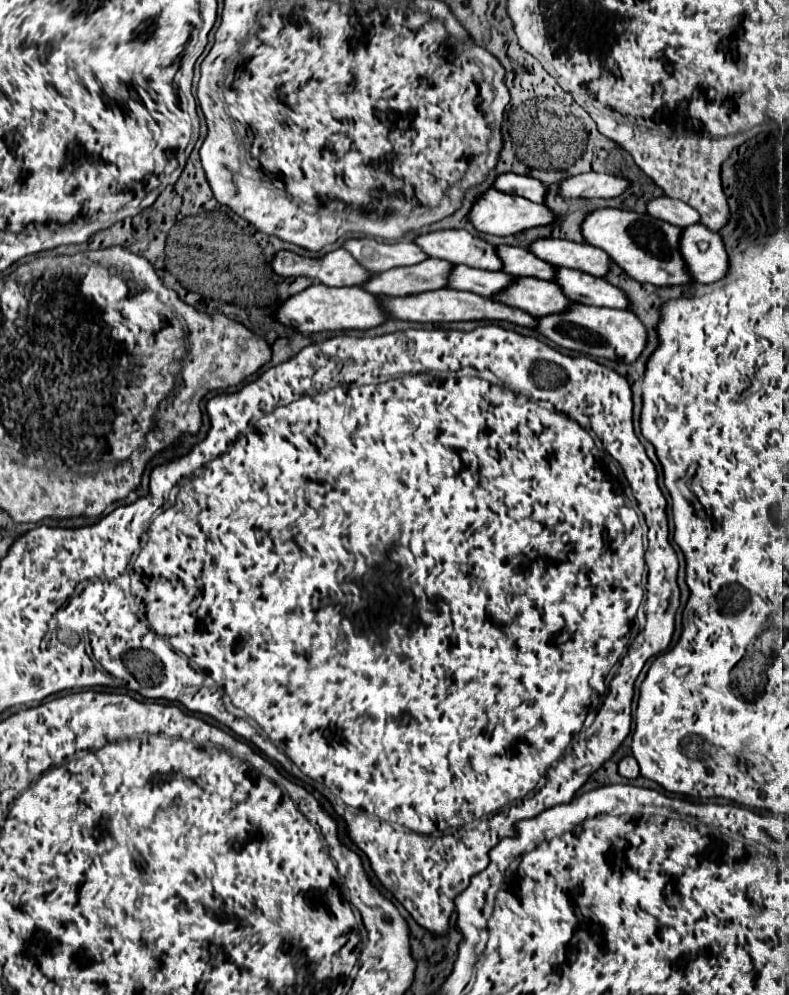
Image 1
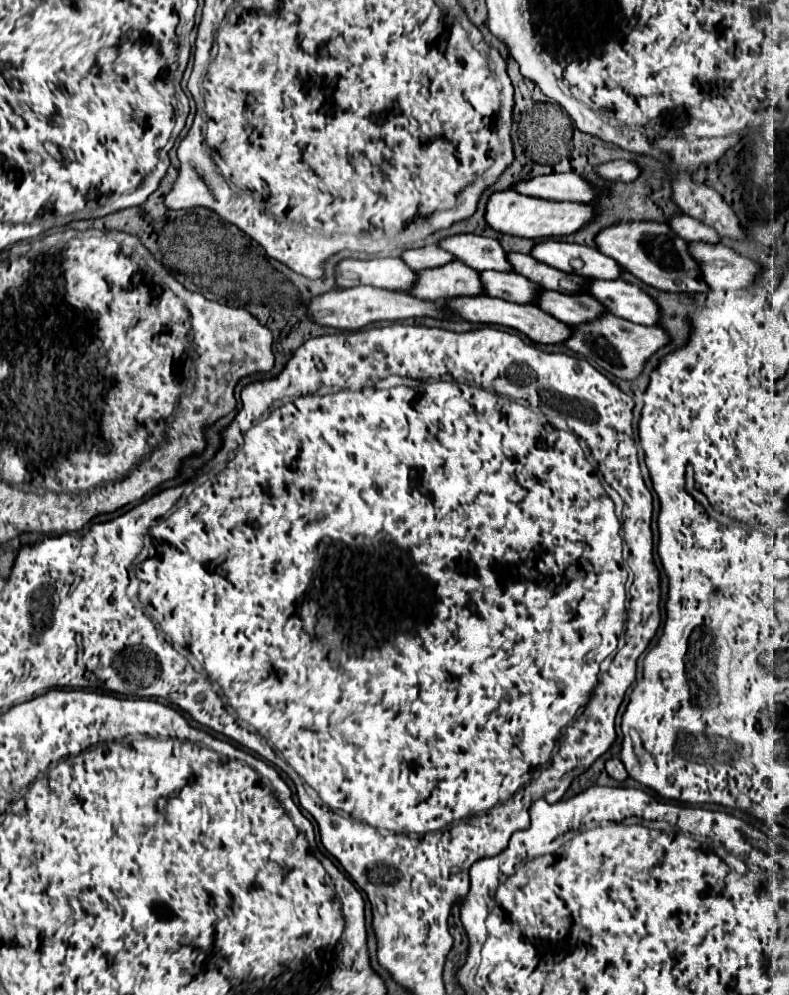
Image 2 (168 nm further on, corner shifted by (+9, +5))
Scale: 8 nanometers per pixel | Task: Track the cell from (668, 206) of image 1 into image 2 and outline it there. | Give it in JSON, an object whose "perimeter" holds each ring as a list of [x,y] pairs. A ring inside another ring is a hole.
{"perimeter":[[[688,214],[674,216],[670,226],[686,242],[704,242],[704,244],[718,244],[720,242],[720,236],[716,234],[716,230],[704,226],[702,222],[696,222]]]}

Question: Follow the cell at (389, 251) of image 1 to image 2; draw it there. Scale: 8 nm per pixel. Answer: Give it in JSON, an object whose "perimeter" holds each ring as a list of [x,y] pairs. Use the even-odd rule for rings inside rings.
{"perimeter":[[[424,246],[424,248],[416,248],[416,250],[404,250],[402,260],[416,272],[420,270],[428,270],[428,268],[440,268],[448,262],[454,262],[456,256],[442,250],[440,246]]]}

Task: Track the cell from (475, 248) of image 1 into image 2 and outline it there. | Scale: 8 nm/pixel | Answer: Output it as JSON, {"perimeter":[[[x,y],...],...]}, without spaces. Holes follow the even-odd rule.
{"perimeter":[[[458,234],[448,236],[440,242],[444,250],[456,254],[456,258],[468,264],[474,270],[496,270],[496,272],[512,272],[512,264],[508,262],[508,254],[494,238],[476,236],[476,234]]]}

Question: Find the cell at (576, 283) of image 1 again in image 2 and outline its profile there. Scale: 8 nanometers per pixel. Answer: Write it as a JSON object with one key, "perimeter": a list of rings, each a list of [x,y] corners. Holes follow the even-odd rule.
{"perimeter":[[[588,280],[586,292],[594,294],[618,318],[642,326],[656,326],[660,322],[660,306],[634,284],[624,280]]]}

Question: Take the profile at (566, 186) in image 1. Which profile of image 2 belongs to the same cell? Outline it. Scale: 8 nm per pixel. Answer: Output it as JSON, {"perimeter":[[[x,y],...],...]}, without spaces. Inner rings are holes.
{"perimeter":[[[614,160],[608,164],[602,164],[598,168],[598,174],[606,180],[606,182],[614,182],[614,180],[622,180],[622,182],[632,182],[640,176],[642,168],[632,162],[632,160]]]}

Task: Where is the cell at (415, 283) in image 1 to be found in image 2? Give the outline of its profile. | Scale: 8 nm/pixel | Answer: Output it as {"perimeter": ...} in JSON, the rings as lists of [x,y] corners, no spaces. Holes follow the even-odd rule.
{"perimeter":[[[452,262],[448,266],[440,266],[436,270],[422,270],[418,272],[420,278],[410,294],[428,300],[448,300],[460,296],[480,296],[484,294],[480,272],[472,270],[464,262]]]}

